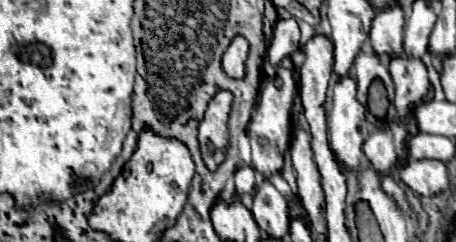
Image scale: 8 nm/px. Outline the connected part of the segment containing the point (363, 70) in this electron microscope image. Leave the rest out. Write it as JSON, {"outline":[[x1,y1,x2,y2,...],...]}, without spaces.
{"outline":[[360,52,356,56,354,62,354,78,358,80,358,100,362,104,366,104,366,96,368,96,368,88,370,84,380,78,384,82,384,86,392,86,392,78,390,72,386,68,386,62,376,54,376,52]]}

